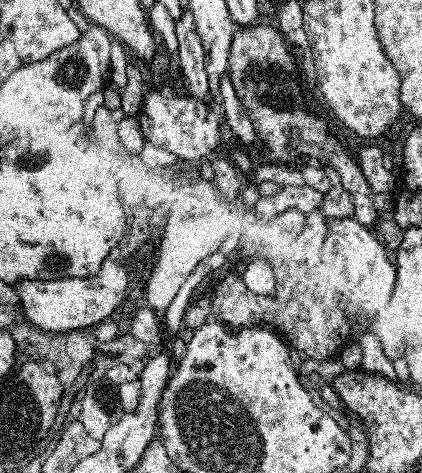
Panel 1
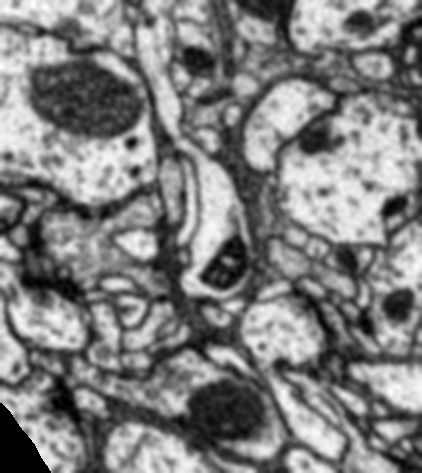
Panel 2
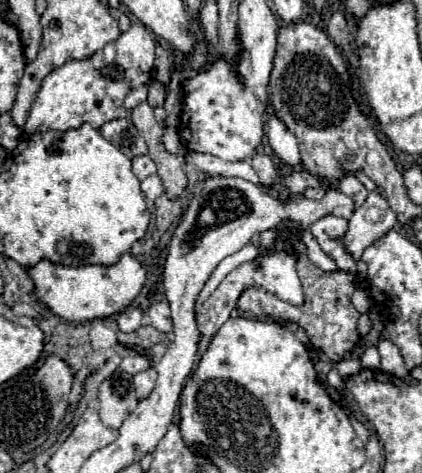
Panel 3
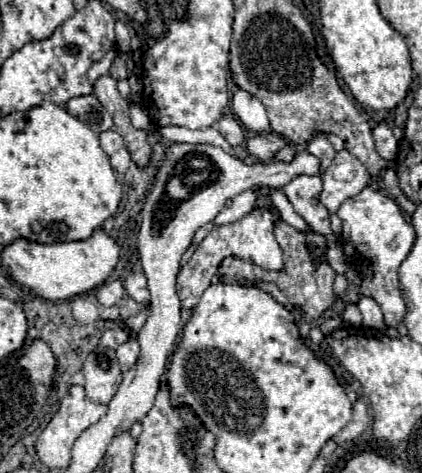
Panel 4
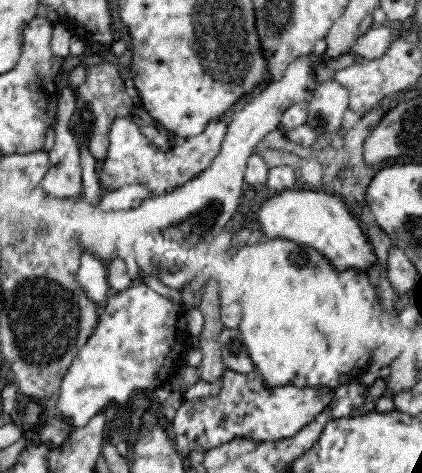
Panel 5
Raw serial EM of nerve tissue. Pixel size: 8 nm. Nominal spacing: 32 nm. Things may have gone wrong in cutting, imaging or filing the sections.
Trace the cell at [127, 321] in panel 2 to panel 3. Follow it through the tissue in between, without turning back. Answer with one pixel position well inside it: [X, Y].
[330, 232]

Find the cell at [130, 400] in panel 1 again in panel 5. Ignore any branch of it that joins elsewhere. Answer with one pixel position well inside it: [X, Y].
[295, 115]

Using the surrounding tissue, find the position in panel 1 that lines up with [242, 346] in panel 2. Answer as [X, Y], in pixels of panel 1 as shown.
[221, 130]

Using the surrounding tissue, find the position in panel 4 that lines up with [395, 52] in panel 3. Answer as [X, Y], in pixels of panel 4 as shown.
[354, 8]

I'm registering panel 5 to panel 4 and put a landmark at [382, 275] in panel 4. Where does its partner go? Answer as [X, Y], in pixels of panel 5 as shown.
[32, 69]

